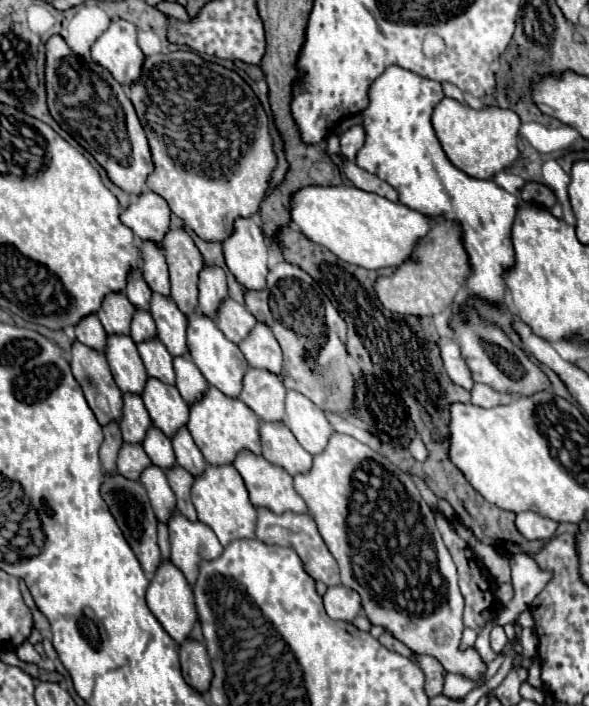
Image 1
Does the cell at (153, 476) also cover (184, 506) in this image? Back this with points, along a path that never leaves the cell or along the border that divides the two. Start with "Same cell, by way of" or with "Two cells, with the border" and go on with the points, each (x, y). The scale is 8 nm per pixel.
Two cells, with the border (166, 472), (167, 481), (169, 482), (171, 489), (173, 490), (174, 496), (176, 497), (177, 510)

